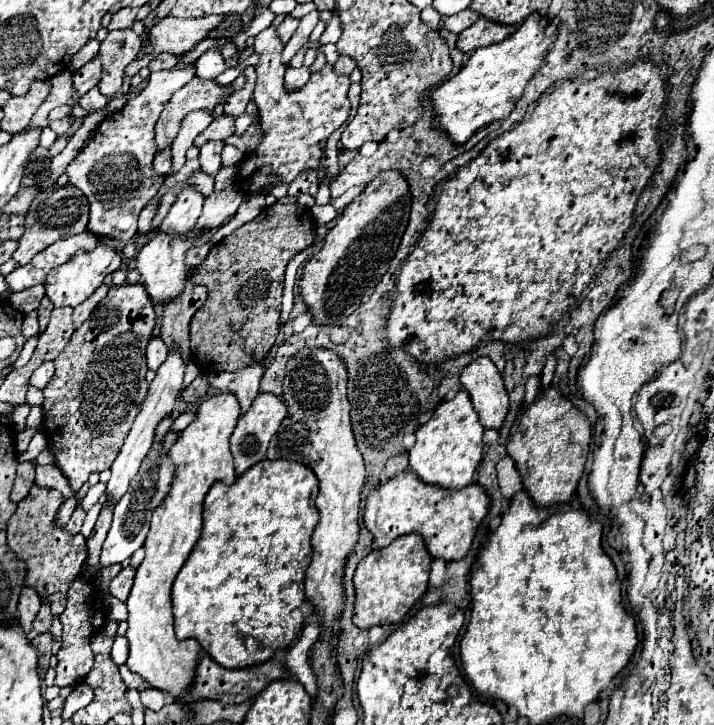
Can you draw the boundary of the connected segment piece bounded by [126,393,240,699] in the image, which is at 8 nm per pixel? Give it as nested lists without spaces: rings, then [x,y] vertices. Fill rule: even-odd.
[[[218,393],[198,405],[194,421],[178,433],[178,439],[168,451],[176,467],[176,477],[164,501],[154,509],[150,533],[144,549],[146,557],[136,569],[134,585],[128,595],[128,631],[130,657],[126,665],[138,673],[150,687],[168,691],[172,697],[182,699],[192,683],[196,661],[200,659],[200,643],[196,639],[178,641],[172,625],[172,583],[194,549],[202,531],[202,501],[214,481],[230,485],[236,481],[234,459],[230,453],[230,435],[240,417],[240,403],[234,393]]]

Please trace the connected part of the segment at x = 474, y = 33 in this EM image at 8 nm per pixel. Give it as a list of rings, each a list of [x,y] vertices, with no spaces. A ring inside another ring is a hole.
[[[480,17],[472,27],[468,27],[466,31],[462,31],[458,35],[458,47],[464,53],[472,53],[480,47],[486,45],[494,45],[504,41],[506,37],[510,37],[518,27],[512,25],[502,25],[502,23],[492,23],[486,17]]]

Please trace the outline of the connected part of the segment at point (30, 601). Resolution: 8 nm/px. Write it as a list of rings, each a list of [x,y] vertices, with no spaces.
[[[22,587],[20,599],[18,599],[18,615],[20,615],[20,625],[26,633],[30,633],[32,621],[34,621],[38,609],[40,609],[40,597],[38,597],[36,589]]]

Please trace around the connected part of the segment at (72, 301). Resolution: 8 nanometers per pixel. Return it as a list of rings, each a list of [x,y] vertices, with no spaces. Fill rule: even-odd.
[[[106,245],[96,247],[96,251],[84,253],[80,251],[80,255],[74,255],[66,265],[56,267],[54,271],[50,271],[48,279],[46,279],[46,295],[52,301],[54,307],[76,307],[80,305],[84,299],[88,299],[88,295],[92,295],[92,291],[96,291],[96,287],[100,287],[104,283],[104,277],[114,273],[122,263],[122,257]]]

